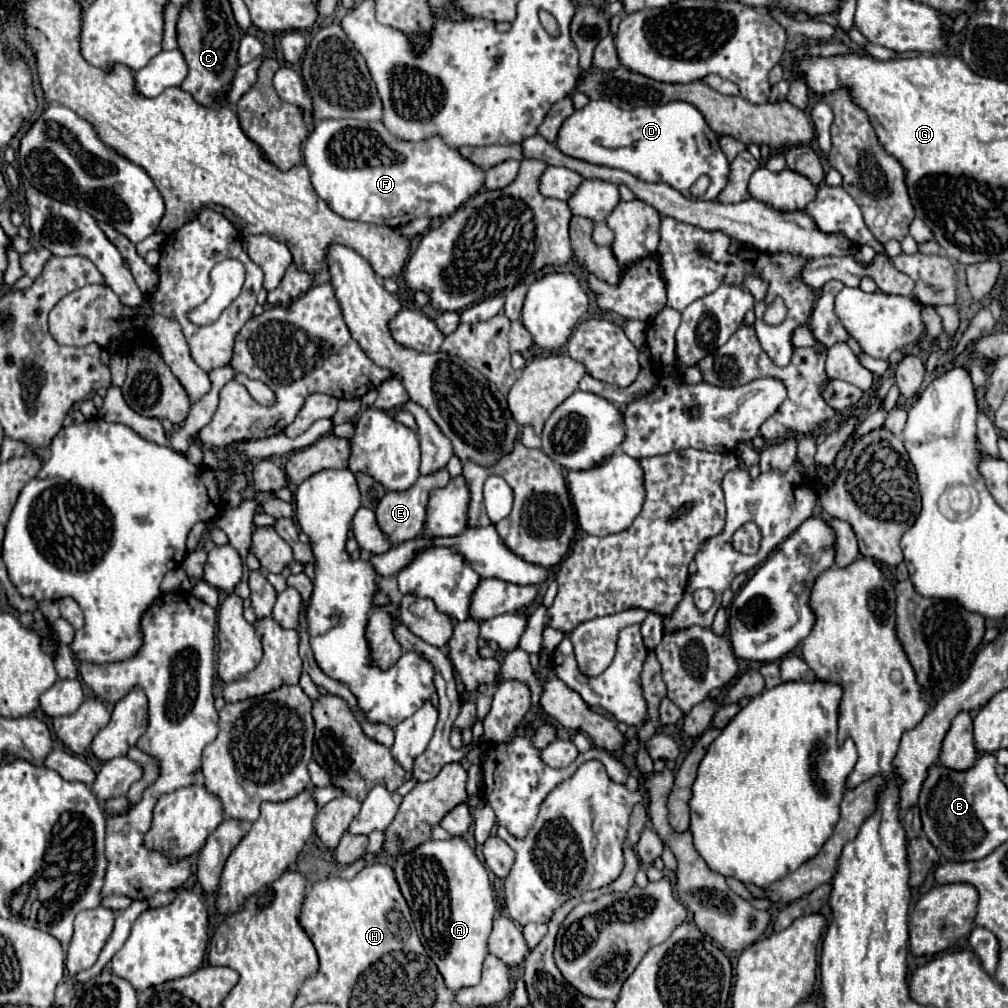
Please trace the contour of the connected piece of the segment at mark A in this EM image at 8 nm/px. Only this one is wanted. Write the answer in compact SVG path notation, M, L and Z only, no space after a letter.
M460 836L426 840L414 852L396 858L394 874L412 912L420 942L444 976L446 986L460 990L478 984L482 962L488 954L486 942L492 932L496 900L488 870L476 852Z

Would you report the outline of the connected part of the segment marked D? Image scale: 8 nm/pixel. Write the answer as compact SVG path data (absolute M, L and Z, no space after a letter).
M592 100L564 120L556 146L572 158L626 170L642 182L664 182L686 198L690 196L690 186L706 174L710 186L704 200L716 200L730 174L730 162L718 144L718 134L706 124L696 106L680 100L628 112L608 100Z

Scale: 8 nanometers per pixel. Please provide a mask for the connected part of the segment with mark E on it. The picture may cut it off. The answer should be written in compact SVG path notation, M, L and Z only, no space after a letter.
M440 468L438 472L420 476L406 492L386 492L386 496L378 502L376 518L378 518L378 524L380 524L382 532L388 534L388 540L390 540L394 546L400 544L400 542L412 540L412 538L416 538L416 536L422 532L422 528L424 528L424 518L426 518L428 494L430 494L432 488L446 486L448 480L450 480L448 470L446 470L446 468Z

